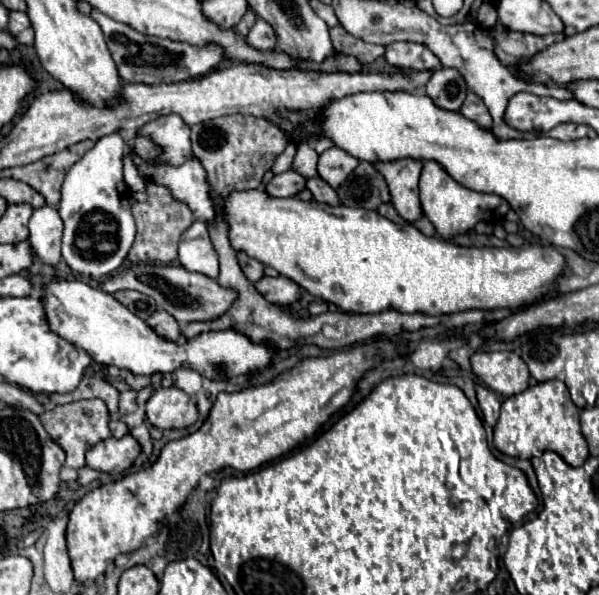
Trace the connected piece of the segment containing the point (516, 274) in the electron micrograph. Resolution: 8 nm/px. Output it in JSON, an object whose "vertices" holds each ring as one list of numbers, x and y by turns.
{"vertices":[[248,190,248,192,232,192,226,200,224,200,224,214,228,218,228,226,230,226,230,242,236,250,246,252,250,258,256,258,258,262,262,262,264,266,272,266,276,272,280,272,282,276,294,280,300,288,308,290,312,296,318,296,338,308,342,308,344,312,356,312,356,314,372,314,372,312,382,312,384,308,394,308,398,312,426,312,426,314,454,314,454,312,462,312,462,310,472,310,472,308,484,308,484,310,496,310,496,308,520,308,520,306,528,306,532,304,538,296,542,296,544,292,548,292,548,288,552,286,552,282,556,282,556,278,562,274,564,268,564,256,560,252,556,252,550,246,522,246,522,248,464,248,464,246,456,246,452,242,444,242,440,238,428,238,424,236,418,228,414,228,412,224,406,226,398,226,394,222,390,222,388,218,380,216,376,210,364,210,364,208,354,208,354,206,328,206,324,202,304,202,300,198,270,198,264,190]]}

